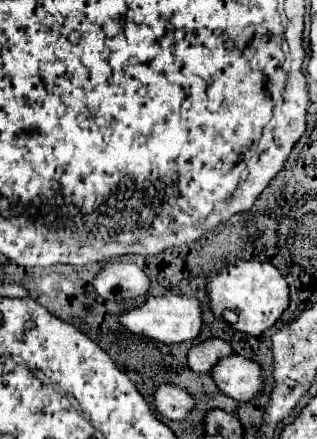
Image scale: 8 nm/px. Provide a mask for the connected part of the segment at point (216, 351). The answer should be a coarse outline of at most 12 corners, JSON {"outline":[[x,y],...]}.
{"outline":[[220,338],[206,340],[188,352],[198,374],[210,374],[222,358],[234,354]]}

